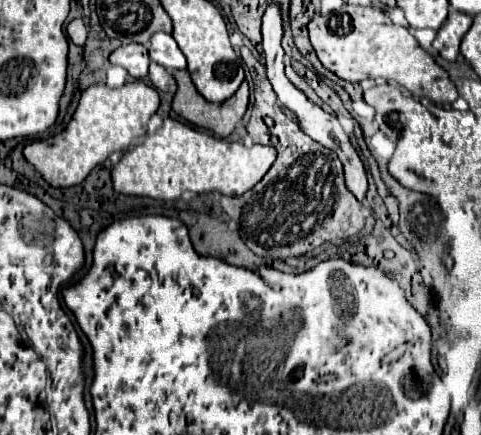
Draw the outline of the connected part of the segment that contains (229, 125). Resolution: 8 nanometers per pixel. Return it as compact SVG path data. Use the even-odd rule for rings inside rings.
M174 70L172 76L178 82L178 90L176 90L176 96L174 96L174 102L172 102L172 108L174 108L174 112L178 116L182 116L186 122L190 122L194 126L200 126L200 128L206 128L206 130L210 130L210 132L214 132L214 134L218 134L222 138L226 138L226 136L230 136L234 132L236 124L242 120L242 116L244 116L244 112L248 108L248 82L244 82L236 90L236 94L232 98L224 100L222 104L212 104L212 102L204 100L196 92L196 88L194 88L194 84L190 80L190 74L186 70Z

